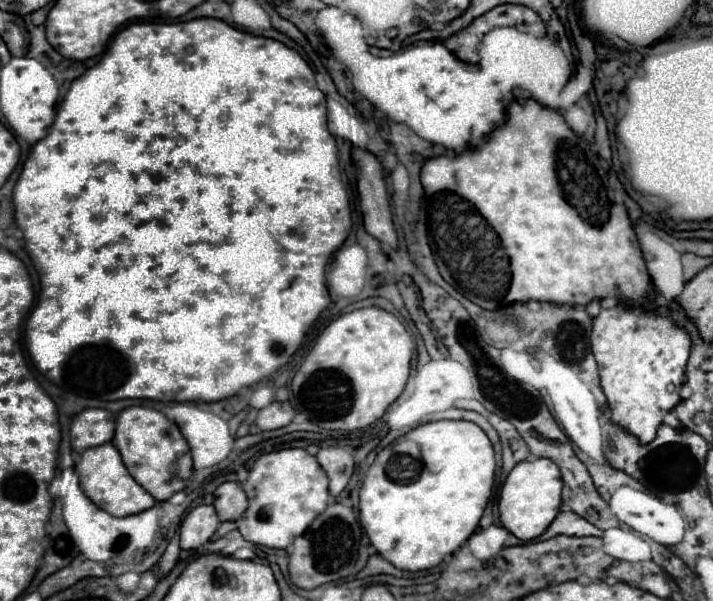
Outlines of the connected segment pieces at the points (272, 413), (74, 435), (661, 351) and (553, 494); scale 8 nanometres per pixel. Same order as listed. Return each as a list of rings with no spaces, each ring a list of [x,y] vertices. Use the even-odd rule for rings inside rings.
[[[273,402],[267,408],[259,410],[255,424],[259,430],[275,430],[287,426],[295,416],[295,410],[291,408],[289,402]]]
[[[87,408],[75,416],[71,424],[71,446],[75,452],[111,442],[115,432],[115,416],[103,408]]]
[[[627,304],[603,308],[593,320],[591,352],[599,366],[601,388],[607,396],[611,422],[633,434],[639,444],[649,444],[667,412],[679,404],[691,338],[675,326],[665,308],[643,312]]]
[[[533,458],[533,462],[519,462],[503,482],[499,496],[499,518],[501,524],[515,534],[519,540],[533,540],[545,532],[553,522],[561,506],[561,474],[553,460]]]

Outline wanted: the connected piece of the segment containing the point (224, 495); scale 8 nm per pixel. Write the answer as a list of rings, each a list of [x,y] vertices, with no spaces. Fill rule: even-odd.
[[[223,482],[215,490],[215,510],[219,520],[237,520],[247,508],[247,496],[239,482]]]

